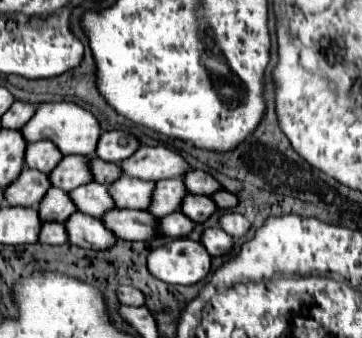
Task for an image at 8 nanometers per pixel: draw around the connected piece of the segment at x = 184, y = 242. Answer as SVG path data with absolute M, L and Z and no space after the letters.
M177 238L151 250L147 268L151 276L167 284L195 284L209 272L211 258L199 242L189 238Z

